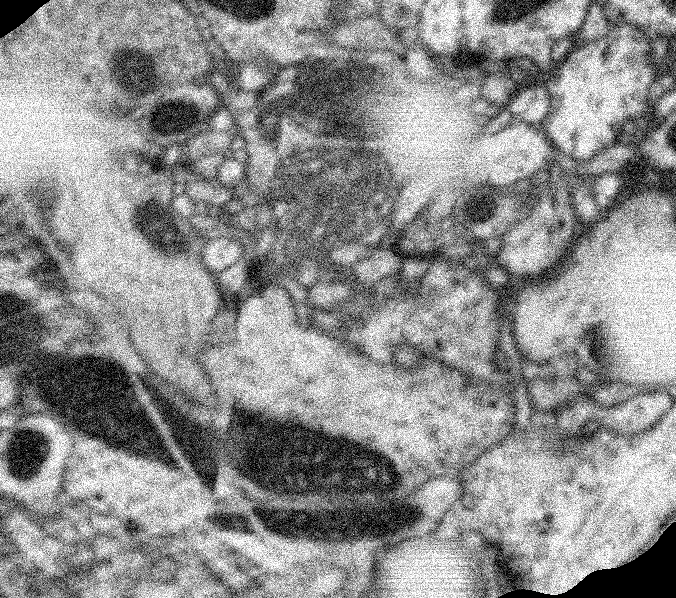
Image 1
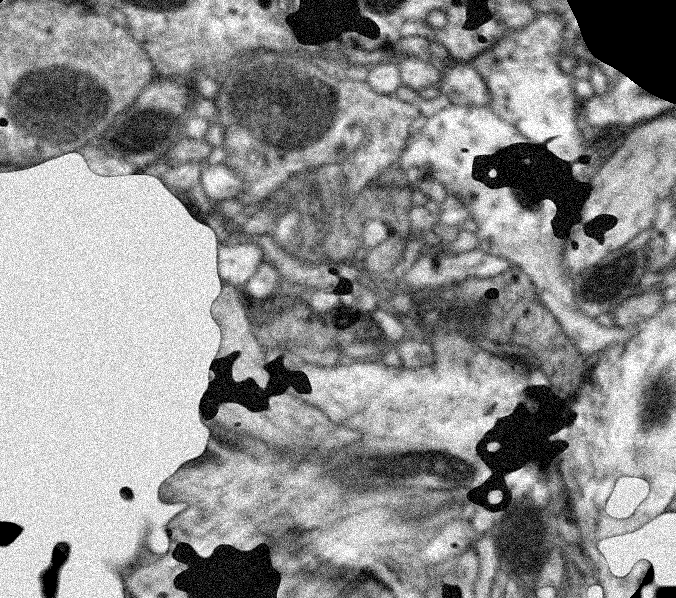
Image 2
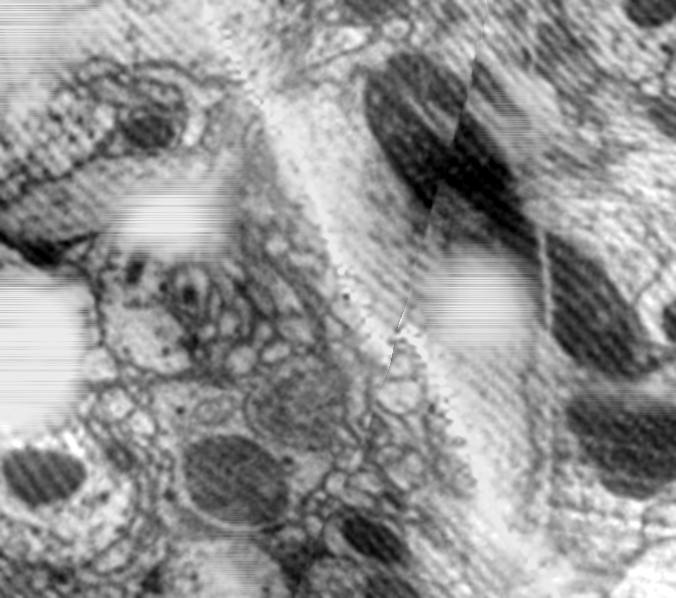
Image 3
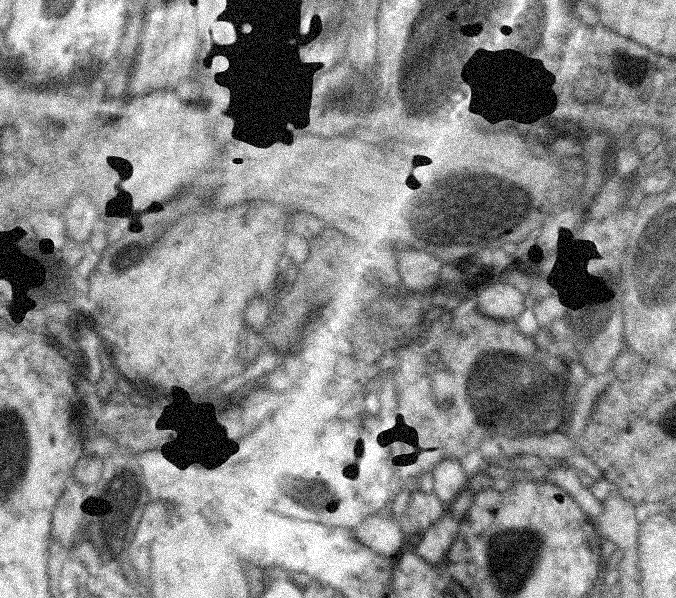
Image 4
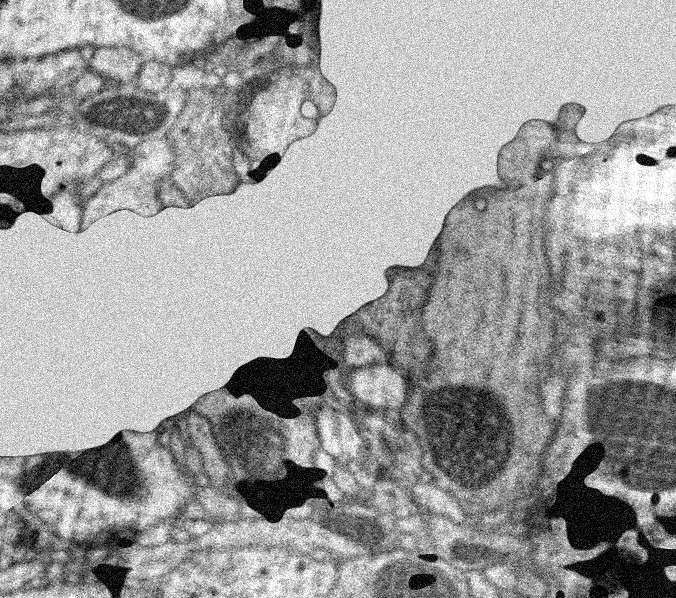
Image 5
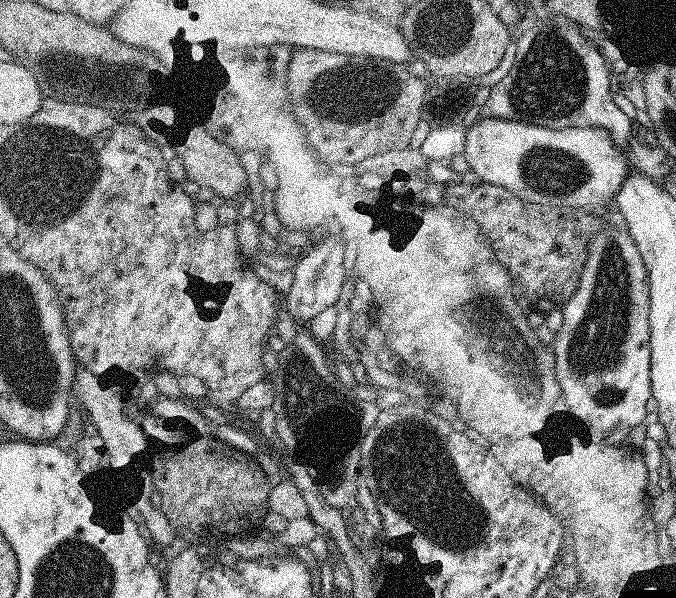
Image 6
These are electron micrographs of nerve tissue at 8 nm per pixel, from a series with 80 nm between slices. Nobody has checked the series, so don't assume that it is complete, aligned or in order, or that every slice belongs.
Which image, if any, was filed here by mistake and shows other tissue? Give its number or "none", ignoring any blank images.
6

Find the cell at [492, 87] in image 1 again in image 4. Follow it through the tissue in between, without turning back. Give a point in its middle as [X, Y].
[423, 509]

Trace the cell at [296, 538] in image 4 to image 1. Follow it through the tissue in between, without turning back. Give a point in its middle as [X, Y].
[597, 89]

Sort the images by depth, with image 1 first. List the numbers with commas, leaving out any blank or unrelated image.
1, 3, 2, 4, 5

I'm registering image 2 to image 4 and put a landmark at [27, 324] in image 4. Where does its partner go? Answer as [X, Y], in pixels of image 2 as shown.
[573, 501]

